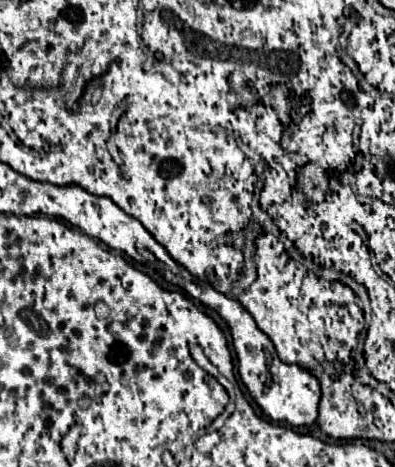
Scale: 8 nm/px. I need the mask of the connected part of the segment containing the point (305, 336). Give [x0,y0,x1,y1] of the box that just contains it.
[238,236,366,370]

